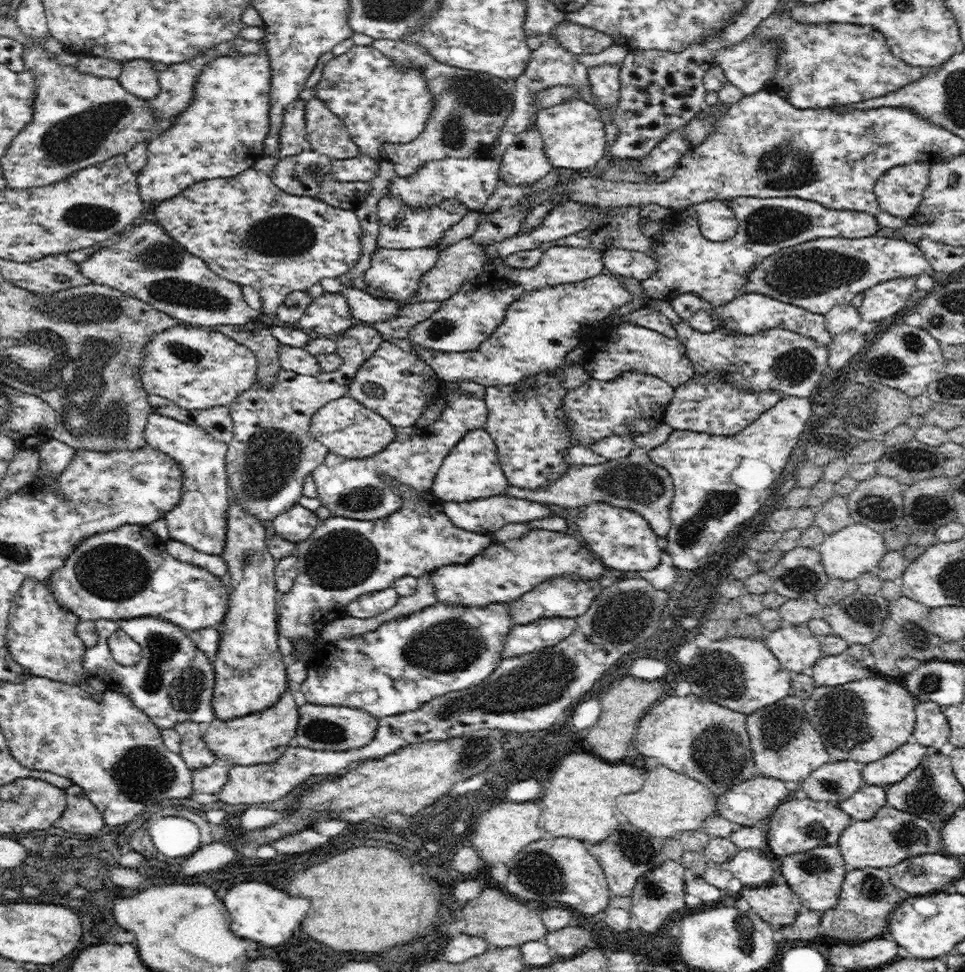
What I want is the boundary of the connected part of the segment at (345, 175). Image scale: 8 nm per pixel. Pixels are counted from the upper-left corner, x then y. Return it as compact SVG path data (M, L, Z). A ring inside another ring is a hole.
M366 155L354 158L331 159L333 177L342 182L366 182L379 171L378 160Z

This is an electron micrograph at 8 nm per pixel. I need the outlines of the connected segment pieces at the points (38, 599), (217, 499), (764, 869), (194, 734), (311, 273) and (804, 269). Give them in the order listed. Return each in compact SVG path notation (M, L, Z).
M27 579L11 602L5 634L6 646L29 676L46 677L84 688L90 676L83 673L83 658L87 647L77 635L78 623L78 616L54 600L46 582Z
M152 412L147 418L145 442L150 447L172 457L182 471L180 502L165 516L169 538L210 555L221 555L227 534L229 494L226 456L228 443L214 440L201 426L184 424L169 416Z
M755 849L739 850L725 867L738 878L743 885L764 887L772 883L772 862L760 855Z
M186 720L173 728L180 735L180 755L191 771L214 764L216 755L206 746L198 722Z
M254 167L236 176L201 180L200 182L191 184L188 188L180 192L180 194L172 196L172 198L168 200L160 201L155 208L155 220L168 235L174 240L177 240L183 248L186 248L187 252L190 252L190 254L206 262L208 267L212 269L212 272L215 272L218 276L226 280L241 284L242 286L251 286L254 290L261 293L262 310L260 310L257 318L264 322L264 326L272 326L272 324L276 322L277 308L284 302L284 299L290 292L294 292L295 290L307 291L311 286L319 283L322 278L334 278L335 276L344 274L344 272L348 272L350 268L356 266L356 261L360 260L360 254L362 254L362 244L360 240L360 236L362 236L362 227L360 227L360 221L355 211L330 206L320 199L312 198L311 196L288 194L280 190L280 188L274 184L271 175L267 172L256 170Z
M876 235L849 239L824 237L782 248L766 256L762 262L746 272L748 283L744 292L771 296L825 315L832 307L850 303L856 294L876 287L876 284L901 276L911 278L920 274L932 275L933 271L917 243Z

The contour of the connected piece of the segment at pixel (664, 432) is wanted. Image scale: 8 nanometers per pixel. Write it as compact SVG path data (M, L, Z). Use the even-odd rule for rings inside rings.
M662 422L654 430L633 437L634 449L628 457L607 460L604 464L570 465L568 472L550 486L532 491L510 485L503 494L544 504L558 504L566 509L581 508L594 501L616 505L617 508L642 514L658 538L666 538L671 530L671 504L675 487L671 475L662 466L654 465L650 461L649 453L656 445L666 442L672 431L669 424Z

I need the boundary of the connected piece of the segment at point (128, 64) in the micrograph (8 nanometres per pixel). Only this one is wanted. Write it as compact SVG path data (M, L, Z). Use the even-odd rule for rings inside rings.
M136 59L120 61L122 70L118 81L130 94L136 95L138 98L146 101L152 100L160 92L160 83L158 82L158 72L153 69L153 64L150 60Z

